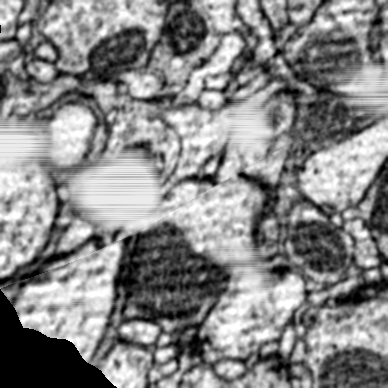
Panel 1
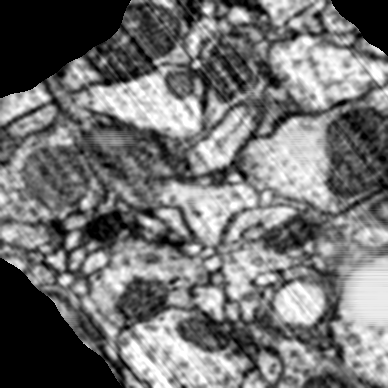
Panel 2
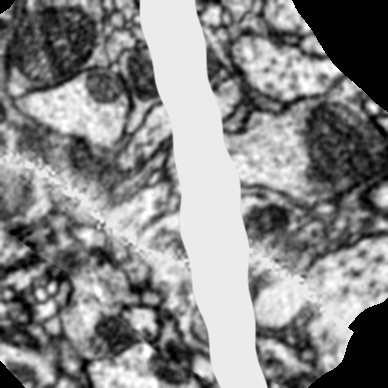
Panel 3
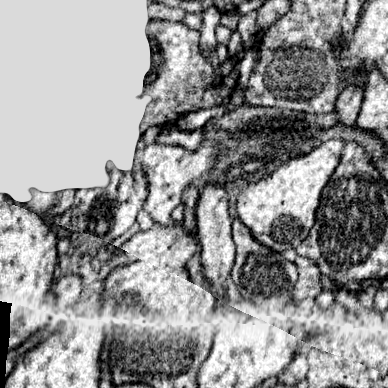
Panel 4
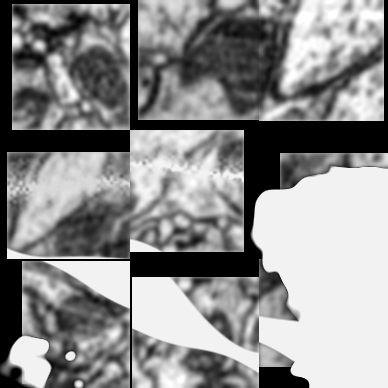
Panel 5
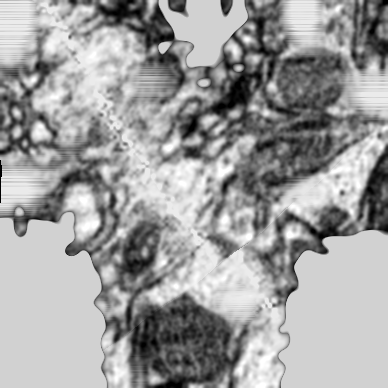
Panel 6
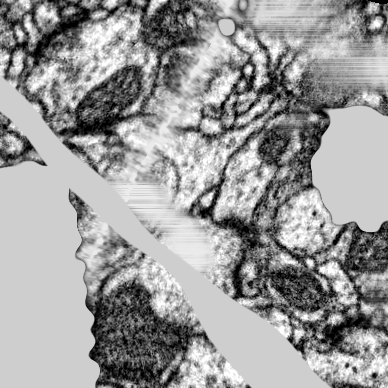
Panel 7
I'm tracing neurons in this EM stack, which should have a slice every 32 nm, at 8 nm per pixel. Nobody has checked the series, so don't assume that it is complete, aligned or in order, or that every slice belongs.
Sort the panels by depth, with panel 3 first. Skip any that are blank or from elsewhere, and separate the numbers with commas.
3, 4, 2, 6, 1, 7, 5

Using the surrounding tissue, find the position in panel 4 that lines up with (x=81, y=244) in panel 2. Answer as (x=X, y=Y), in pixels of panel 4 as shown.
(x=229, y=48)

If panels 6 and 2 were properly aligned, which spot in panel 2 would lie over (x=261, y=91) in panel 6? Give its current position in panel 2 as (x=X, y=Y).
(x=94, y=211)

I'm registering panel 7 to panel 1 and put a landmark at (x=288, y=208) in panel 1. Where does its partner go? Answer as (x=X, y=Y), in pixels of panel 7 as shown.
(x=260, y=255)

